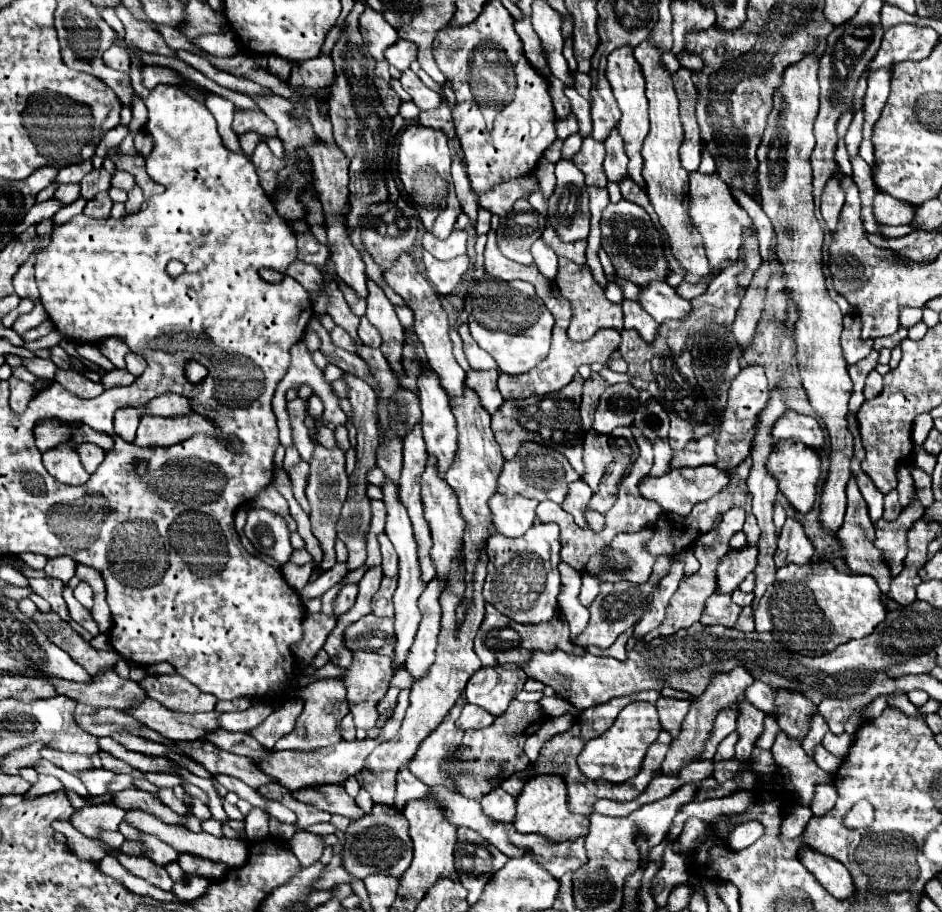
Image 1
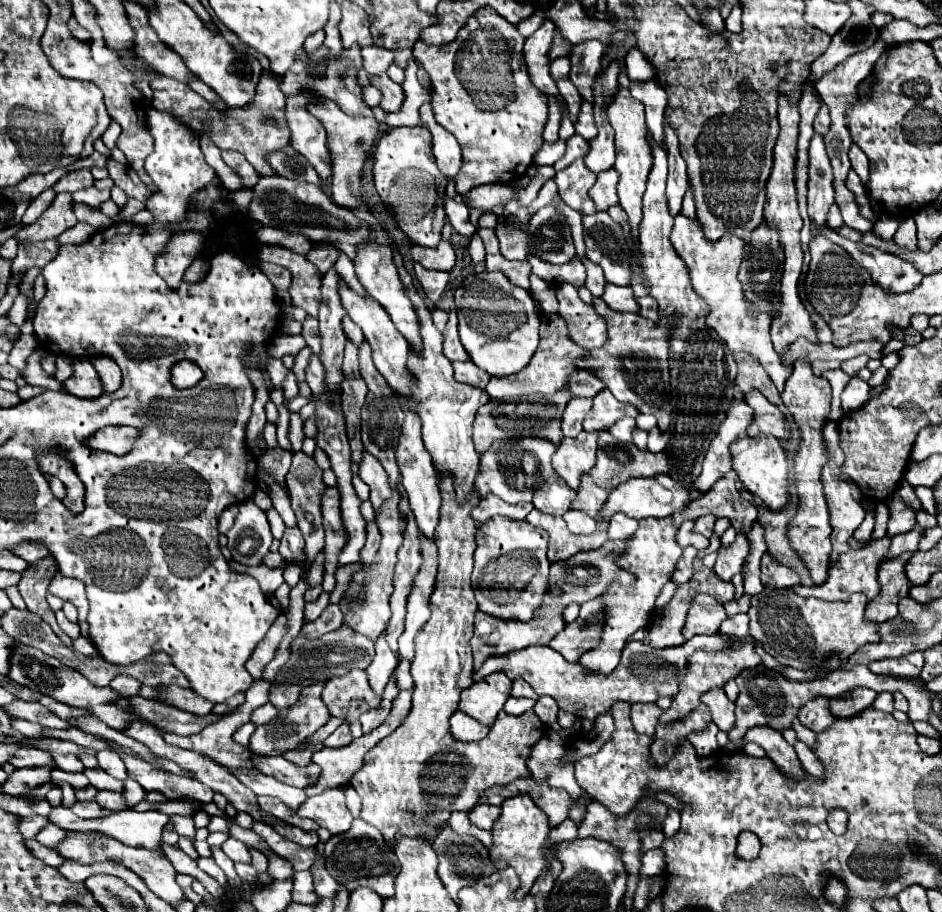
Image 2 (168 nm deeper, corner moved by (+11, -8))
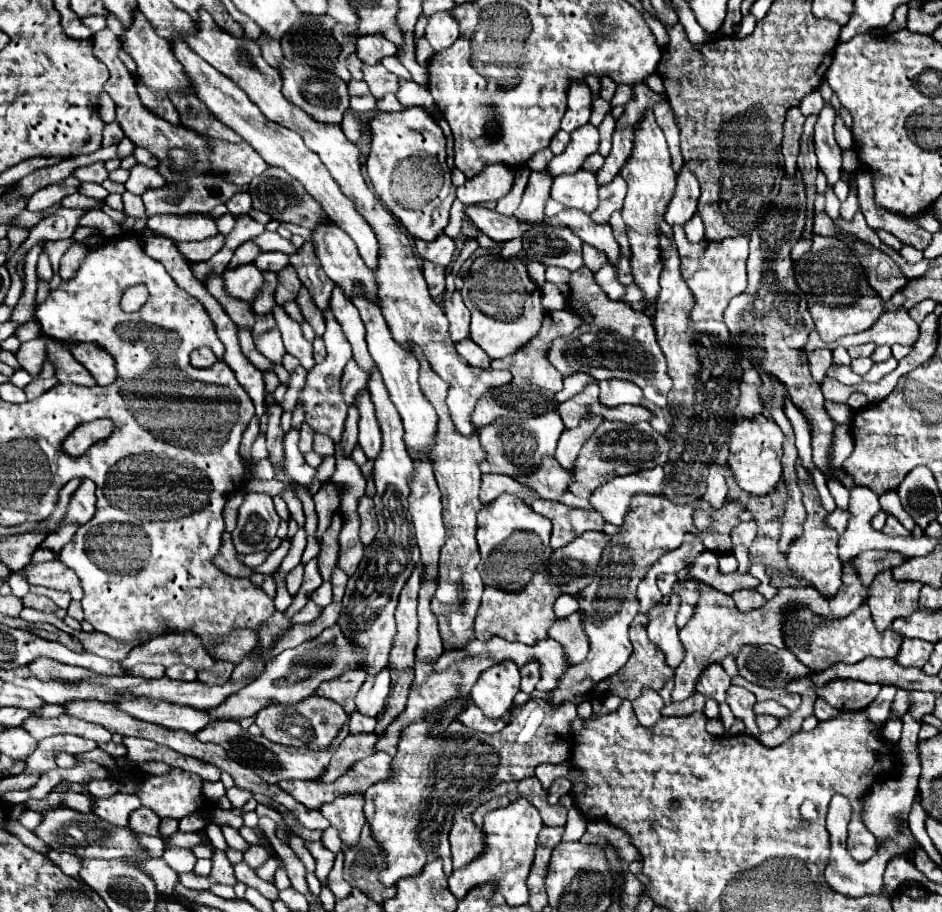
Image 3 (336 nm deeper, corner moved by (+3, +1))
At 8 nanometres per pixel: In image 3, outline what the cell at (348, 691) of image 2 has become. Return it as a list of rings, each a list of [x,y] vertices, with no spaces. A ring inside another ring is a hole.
[[[348,670],[342,676],[336,676],[334,680],[328,680],[326,684],[320,684],[316,694],[340,704],[346,712],[352,712],[354,710],[354,696],[358,694],[364,680],[366,680],[366,672]]]

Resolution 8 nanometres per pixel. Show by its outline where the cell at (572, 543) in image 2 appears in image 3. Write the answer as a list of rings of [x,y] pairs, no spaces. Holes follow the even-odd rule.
[[[534,500],[532,510],[546,516],[552,522],[550,546],[554,550],[570,544],[582,532],[602,530],[602,524],[604,524],[600,512],[570,508],[558,502],[550,502],[550,500]]]

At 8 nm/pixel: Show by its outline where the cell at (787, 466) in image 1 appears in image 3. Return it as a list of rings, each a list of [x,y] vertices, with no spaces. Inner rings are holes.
[[[758,414],[754,418],[736,418],[730,438],[730,454],[728,454],[728,466],[734,472],[736,484],[752,494],[752,496],[764,496],[776,488],[776,484],[782,480],[782,440],[784,434],[776,426],[774,420]]]

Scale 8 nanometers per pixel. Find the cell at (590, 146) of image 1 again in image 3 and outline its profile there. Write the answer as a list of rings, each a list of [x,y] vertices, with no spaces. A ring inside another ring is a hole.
[[[578,170],[576,174],[556,176],[552,184],[552,198],[564,204],[568,210],[578,208],[586,214],[592,214],[598,208],[596,176],[586,170]]]

